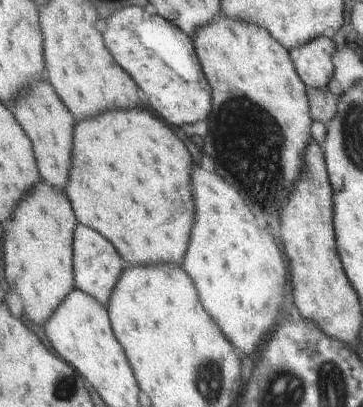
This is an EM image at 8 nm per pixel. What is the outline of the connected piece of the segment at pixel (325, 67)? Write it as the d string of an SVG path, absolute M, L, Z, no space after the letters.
M317 37L298 48L289 50L297 72L306 82L307 88L327 89L334 72L333 54L335 45L327 37Z

